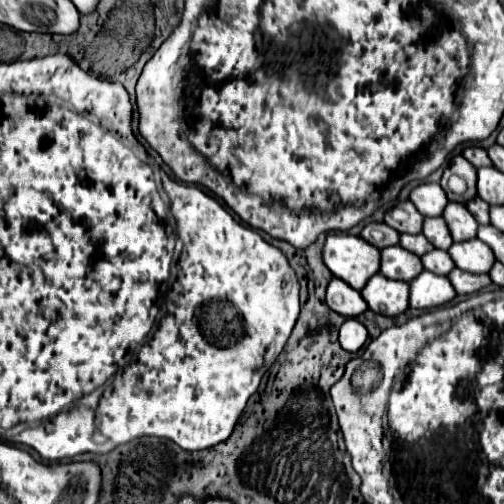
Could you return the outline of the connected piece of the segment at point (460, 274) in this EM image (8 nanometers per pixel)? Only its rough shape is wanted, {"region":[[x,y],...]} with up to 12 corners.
{"region":[[453,268],[447,278],[457,294],[473,294],[491,284],[487,274]]}

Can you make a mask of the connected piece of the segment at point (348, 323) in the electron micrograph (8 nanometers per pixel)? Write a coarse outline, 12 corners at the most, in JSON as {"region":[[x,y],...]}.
{"region":[[349,318],[339,330],[345,350],[357,352],[367,340],[367,328]]}

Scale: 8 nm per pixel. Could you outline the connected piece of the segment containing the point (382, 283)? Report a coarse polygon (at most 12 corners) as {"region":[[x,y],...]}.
{"region":[[375,274],[361,296],[375,314],[409,306],[409,284]]}

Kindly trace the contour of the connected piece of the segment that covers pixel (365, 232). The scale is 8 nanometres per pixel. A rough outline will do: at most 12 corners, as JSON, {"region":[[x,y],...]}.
{"region":[[371,222],[361,238],[375,248],[395,246],[399,232],[385,222]]}

